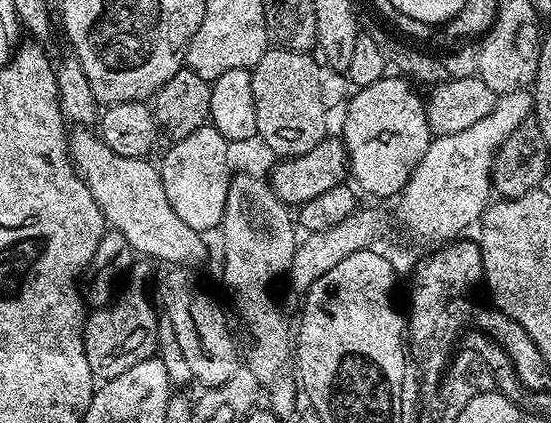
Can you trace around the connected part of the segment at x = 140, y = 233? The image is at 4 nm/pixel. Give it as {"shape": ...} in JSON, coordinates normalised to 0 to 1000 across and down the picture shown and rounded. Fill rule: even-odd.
{"shape":[[[138,298],[127,312],[122,359],[136,402],[162,437],[162,456],[169,456],[189,520],[227,558],[240,596],[290,612],[296,626],[356,626],[367,617],[370,558],[314,504],[307,466],[299,466],[292,409],[279,383],[272,385],[272,374],[214,369],[156,298]]]}

